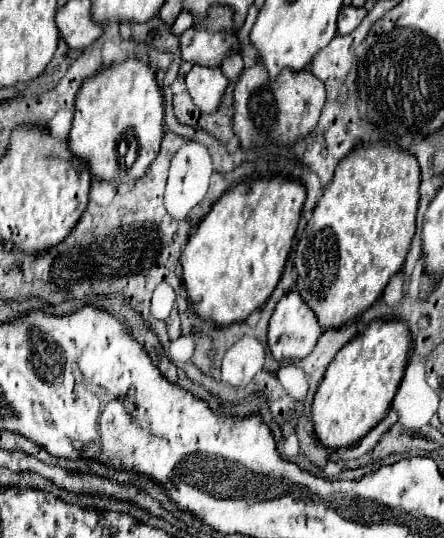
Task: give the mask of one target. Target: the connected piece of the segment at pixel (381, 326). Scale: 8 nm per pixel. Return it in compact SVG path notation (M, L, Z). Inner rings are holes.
M375 320L347 342L329 368L313 398L313 434L325 448L339 450L359 442L391 408L409 360L409 328L401 320Z

